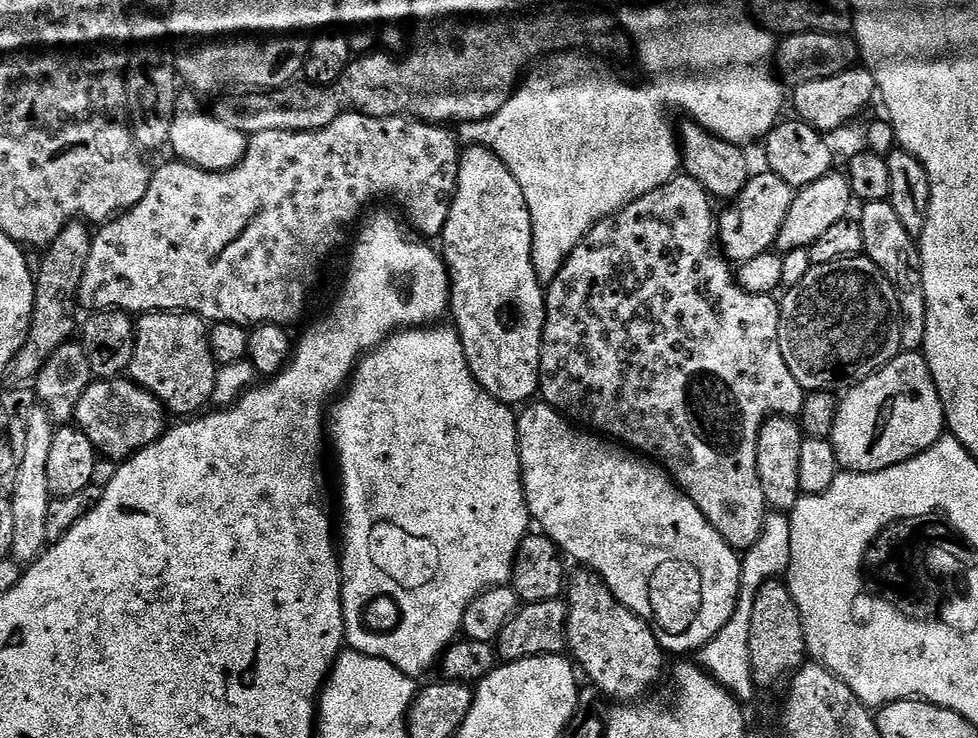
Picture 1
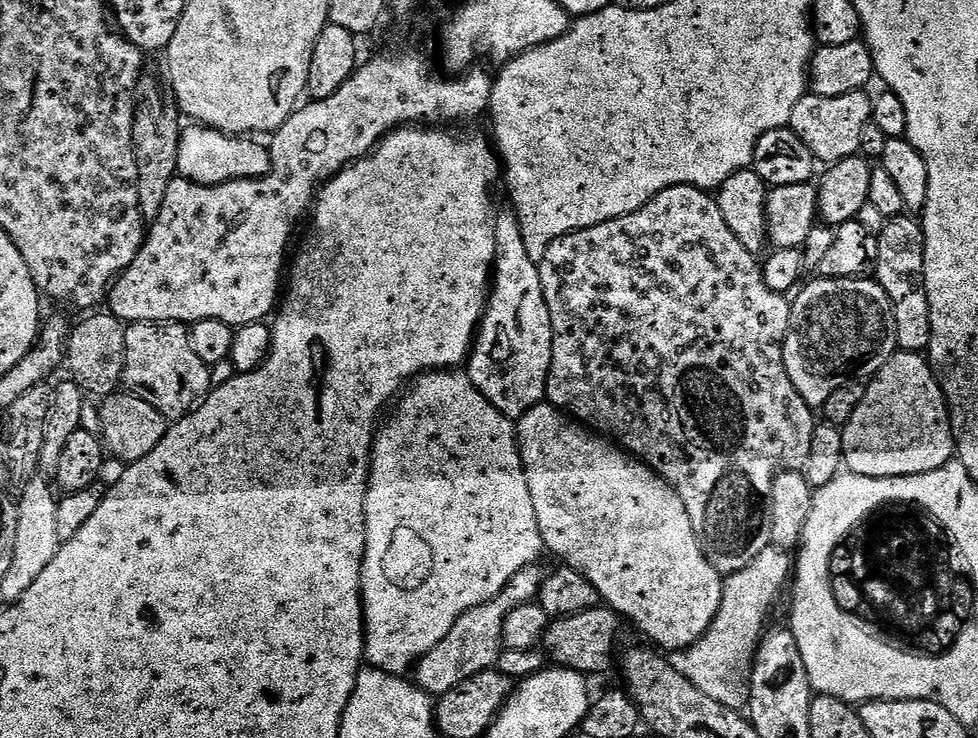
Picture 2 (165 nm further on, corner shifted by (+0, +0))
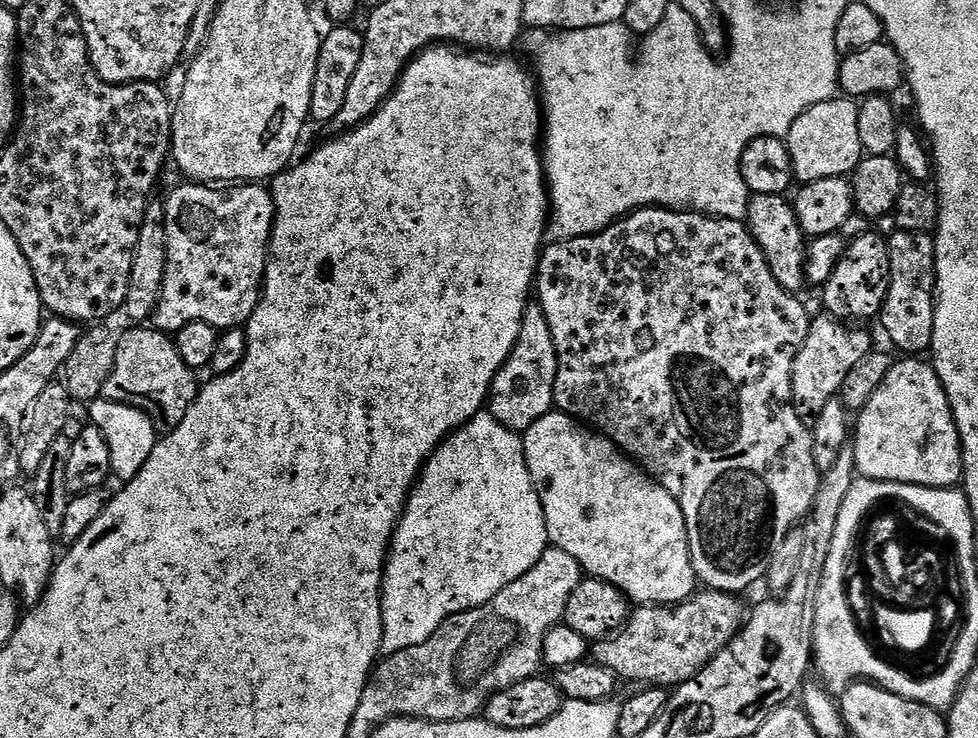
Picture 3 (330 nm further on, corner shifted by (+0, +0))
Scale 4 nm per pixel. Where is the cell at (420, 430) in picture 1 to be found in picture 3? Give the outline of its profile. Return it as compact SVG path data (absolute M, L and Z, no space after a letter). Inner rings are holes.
M485 410L478 413L438 445L434 455L427 460L424 469L420 471L420 479L412 485L412 490L408 494L408 505L404 507L400 525L396 528L395 535L392 536L392 547L388 549L388 560L384 563L384 585L380 591L382 622L384 623L383 655L393 656L395 652L410 650L410 646L422 646L422 642L426 642L426 638L433 636L451 616L457 616L466 610L490 602L490 598L494 598L502 590L506 590L506 586L510 586L510 582L518 582L518 578L522 578L522 574L529 572L542 558L542 554L549 546L546 518L542 510L540 495L528 469L523 439L506 426L502 426L502 422L498 422L498 418L494 418L491 411Z

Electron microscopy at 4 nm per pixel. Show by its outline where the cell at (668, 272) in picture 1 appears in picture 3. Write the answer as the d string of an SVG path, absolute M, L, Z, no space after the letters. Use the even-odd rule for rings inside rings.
M638 208L635 212L627 215L622 220L616 221L601 232L595 232L593 236L579 236L573 240L557 240L549 243L541 251L540 264L536 268L536 283L534 285L535 295L538 297L540 308L546 314L546 322L550 322L550 334L554 334L554 346L558 354L558 374L556 375L556 385L554 386L555 407L559 411L565 412L567 416L572 416L576 420L588 425L589 428L597 431L602 436L613 440L616 447L624 453L630 460L636 461L656 483L661 484L669 494L678 502L678 506L684 515L686 530L688 531L688 545L692 555L692 565L696 571L697 581L701 585L718 592L731 592L740 594L743 588L748 588L751 584L756 584L765 579L770 570L770 558L778 546L788 534L793 532L797 526L803 525L808 519L808 511L814 506L814 498L818 494L821 472L814 462L814 446L812 445L812 434L809 425L796 413L796 406L792 398L792 371L794 370L794 358L798 358L798 350L806 342L810 315L804 309L804 304L799 299L799 295L788 292L782 286L778 286L778 278L770 274L770 266L754 238L748 232L748 225L744 220L724 220L721 216L704 216L701 212L686 212L683 210L673 210L671 208Z

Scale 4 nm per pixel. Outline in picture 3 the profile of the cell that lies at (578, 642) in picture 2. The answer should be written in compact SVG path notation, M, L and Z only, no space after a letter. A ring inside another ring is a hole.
M700 590L692 599L684 600L681 604L637 607L631 613L628 623L615 636L607 636L604 640L597 640L591 645L591 659L621 681L633 680L634 683L640 684L636 686L675 689L698 675L740 633L746 619L746 608L744 612L743 606L736 600L739 599L731 592Z

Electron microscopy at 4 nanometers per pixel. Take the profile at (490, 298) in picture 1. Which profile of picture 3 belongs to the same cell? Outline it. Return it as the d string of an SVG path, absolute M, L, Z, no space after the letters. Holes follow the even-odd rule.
M529 303L522 318L522 330L518 334L518 342L506 358L506 362L498 370L492 383L487 407L492 416L502 422L510 431L523 434L538 418L553 411L556 399L554 386L558 374L558 354L554 346L554 334L550 334L550 322L546 322L546 314L539 303Z

